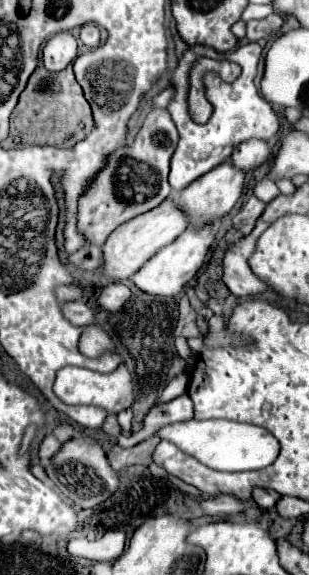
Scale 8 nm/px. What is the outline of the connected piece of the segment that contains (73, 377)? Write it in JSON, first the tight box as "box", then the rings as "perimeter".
{"box":[53,365,133,413],"perimeter":[[[121,365],[117,371],[109,374],[87,371],[83,367],[64,367],[57,372],[53,385],[53,391],[64,403],[69,405],[97,405],[103,407],[107,413],[119,413],[127,407],[131,407],[133,401],[133,383],[131,373],[125,365]]]}

